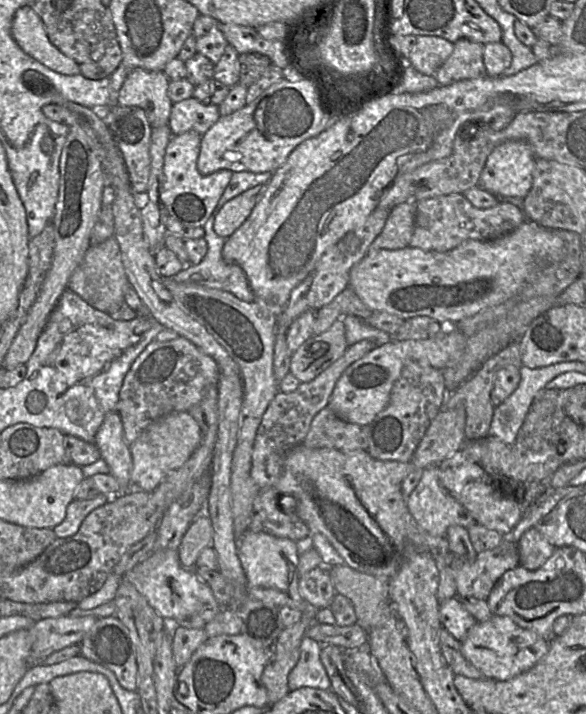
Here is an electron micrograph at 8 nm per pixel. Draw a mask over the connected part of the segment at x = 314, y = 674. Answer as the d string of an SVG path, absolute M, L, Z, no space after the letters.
M304 637L300 646L300 657L288 675L290 691L301 687L330 690L331 683L320 659L322 645L312 638Z

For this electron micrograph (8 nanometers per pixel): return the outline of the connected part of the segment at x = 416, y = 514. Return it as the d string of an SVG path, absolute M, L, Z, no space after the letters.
M438 466L423 470L422 477L406 500L417 525L434 537L444 537L450 526L468 529L477 524L467 510L441 485Z

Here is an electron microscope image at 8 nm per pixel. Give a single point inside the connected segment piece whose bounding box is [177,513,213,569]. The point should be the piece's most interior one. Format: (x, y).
(199, 535)

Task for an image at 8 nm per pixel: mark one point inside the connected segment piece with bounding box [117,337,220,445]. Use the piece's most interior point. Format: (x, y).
(171, 376)

